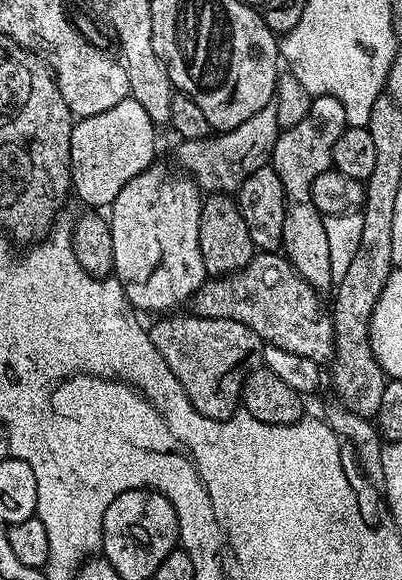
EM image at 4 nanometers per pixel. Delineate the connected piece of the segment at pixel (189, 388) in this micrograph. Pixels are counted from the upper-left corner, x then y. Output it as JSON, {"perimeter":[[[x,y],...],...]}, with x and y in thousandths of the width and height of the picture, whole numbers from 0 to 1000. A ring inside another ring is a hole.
{"perimeter":[[[425,543],[413,550],[396,550],[386,562],[373,562],[371,572],[376,578],[376,590],[391,598],[396,610],[410,619],[410,626],[420,633],[420,640],[430,640],[430,647],[450,660],[450,667],[460,674],[460,681],[475,691],[475,700],[485,703],[500,716],[512,719],[542,719],[562,722],[587,710],[590,700],[597,697],[604,681],[604,662],[619,645],[639,634],[639,624],[647,621],[654,607],[657,588],[634,576],[627,567],[609,564],[609,557],[590,557],[580,550],[530,550],[527,547],[488,547],[483,543],[463,543],[465,547],[435,547],[445,543]]]}

